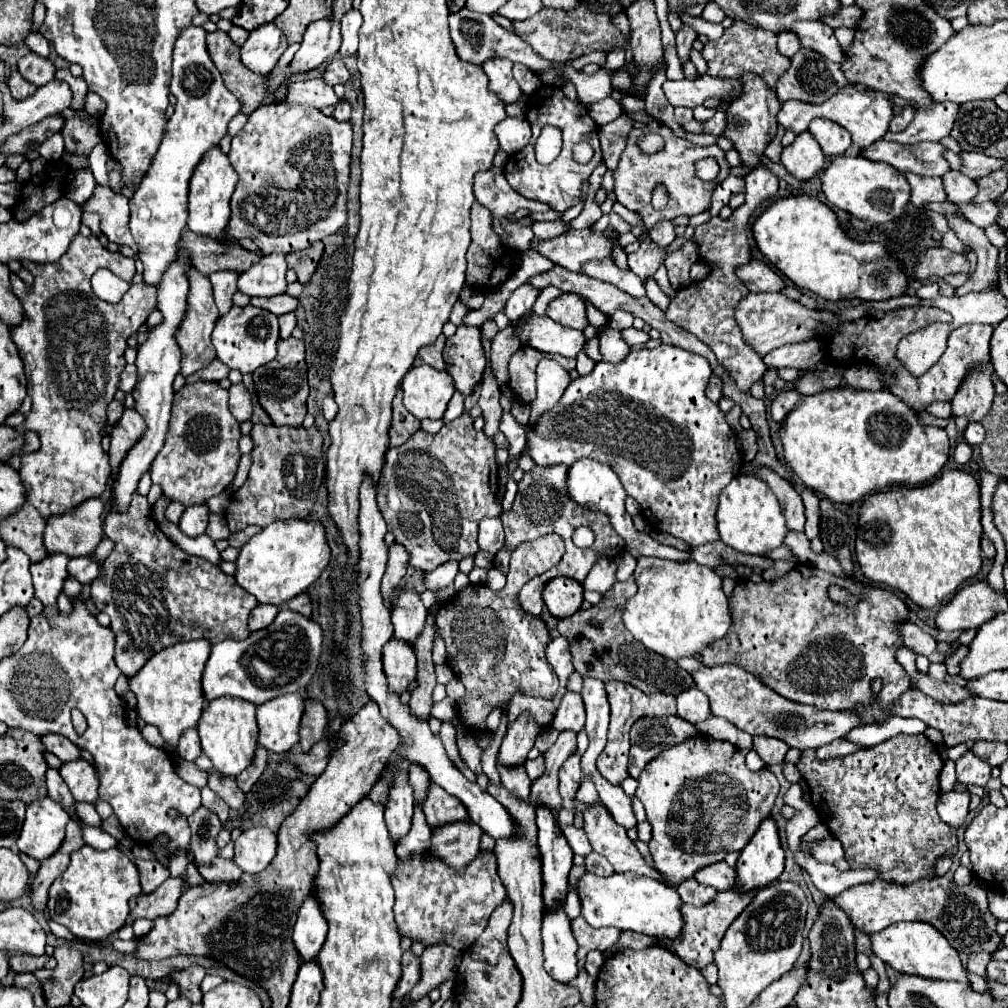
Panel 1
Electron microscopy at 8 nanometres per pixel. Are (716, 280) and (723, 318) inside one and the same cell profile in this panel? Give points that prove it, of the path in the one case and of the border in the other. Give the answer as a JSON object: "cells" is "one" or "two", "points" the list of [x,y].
{"cells":"one","points":[[728,297]]}

